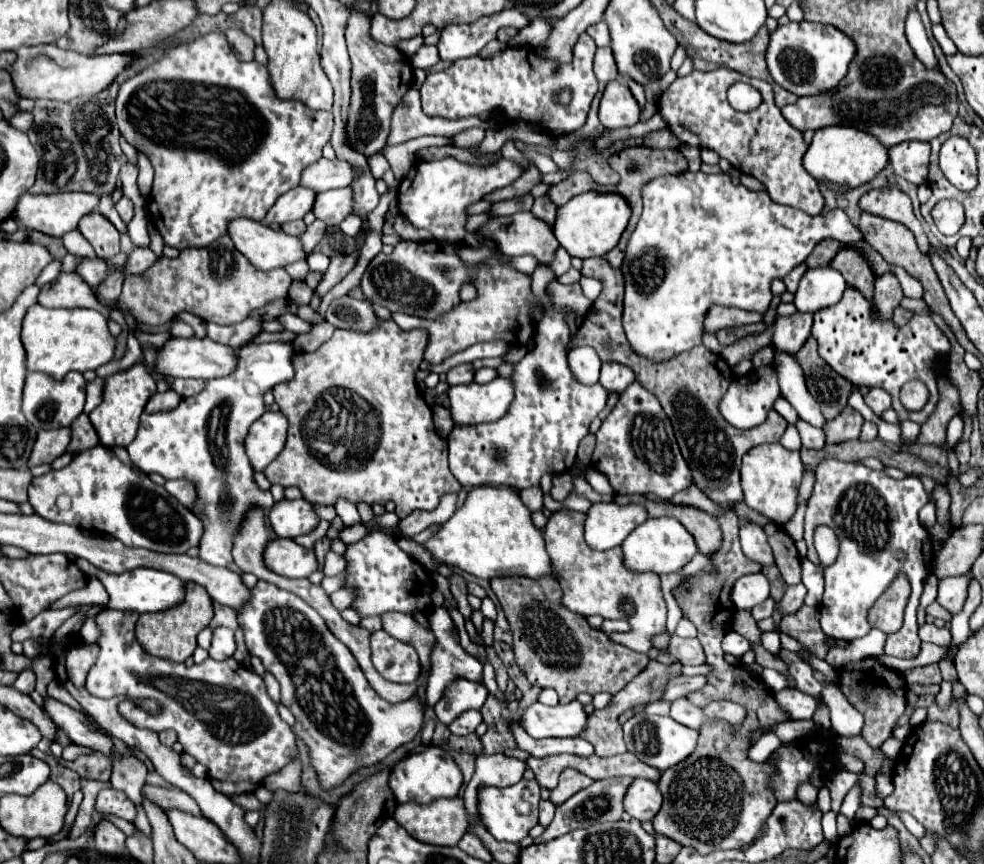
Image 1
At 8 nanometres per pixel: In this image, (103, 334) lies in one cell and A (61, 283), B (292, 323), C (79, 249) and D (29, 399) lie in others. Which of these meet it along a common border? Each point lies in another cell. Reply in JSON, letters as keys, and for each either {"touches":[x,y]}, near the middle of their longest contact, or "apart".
{"A":{"touches":[73,307]},"B":"apart","C":"apart","D":{"touches":[54,377]}}

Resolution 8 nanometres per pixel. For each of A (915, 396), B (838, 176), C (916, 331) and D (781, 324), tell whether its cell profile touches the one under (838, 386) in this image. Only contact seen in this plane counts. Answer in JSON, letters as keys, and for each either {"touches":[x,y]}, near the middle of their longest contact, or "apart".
{"A":"apart","B":"apart","C":{"touches":[828,363]},"D":{"touches":[802,345]}}

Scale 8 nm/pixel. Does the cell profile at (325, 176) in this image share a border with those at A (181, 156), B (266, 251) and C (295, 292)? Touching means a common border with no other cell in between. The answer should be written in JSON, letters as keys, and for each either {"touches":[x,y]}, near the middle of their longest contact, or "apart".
{"A":{"touches":[306,167]},"B":"apart","C":"apart"}

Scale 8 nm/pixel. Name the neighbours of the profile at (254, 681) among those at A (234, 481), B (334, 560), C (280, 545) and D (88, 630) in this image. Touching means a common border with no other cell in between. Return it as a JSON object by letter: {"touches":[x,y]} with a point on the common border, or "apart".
{"A":"apart","B":"apart","C":"apart","D":{"touches":[98,627]}}

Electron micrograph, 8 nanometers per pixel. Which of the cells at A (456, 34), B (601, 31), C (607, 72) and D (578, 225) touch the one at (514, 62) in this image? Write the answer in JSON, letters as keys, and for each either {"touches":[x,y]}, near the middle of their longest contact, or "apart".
{"A":{"touches":[463,57]},"B":{"touches":[592,38]},"C":{"touches":[592,66]},"D":"apart"}

